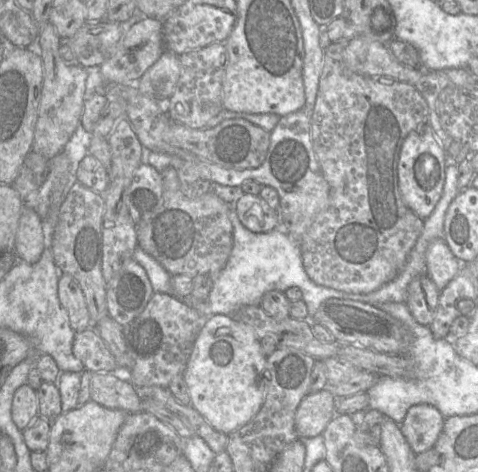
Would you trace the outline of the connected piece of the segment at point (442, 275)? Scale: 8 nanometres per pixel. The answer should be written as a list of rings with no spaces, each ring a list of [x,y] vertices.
[[[443,238],[433,240],[426,250],[425,274],[442,290],[460,271],[462,263]]]

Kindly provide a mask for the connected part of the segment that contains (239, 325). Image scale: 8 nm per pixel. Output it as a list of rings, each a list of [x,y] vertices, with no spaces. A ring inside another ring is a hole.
[[[209,317],[199,333],[183,374],[191,406],[209,424],[230,435],[248,424],[260,411],[266,397],[266,360],[255,330],[233,317]]]

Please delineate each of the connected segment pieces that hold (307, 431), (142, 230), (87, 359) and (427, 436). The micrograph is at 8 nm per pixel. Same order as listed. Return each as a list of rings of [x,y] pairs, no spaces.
[[[328,390],[310,393],[300,403],[295,427],[300,439],[314,438],[323,434],[329,422],[337,414],[334,398]]]
[[[173,167],[165,168],[161,175],[162,199],[160,205],[137,224],[138,246],[154,257],[171,275],[186,275],[191,278],[204,274],[218,275],[228,261],[233,247],[233,226],[229,218],[231,206],[212,190],[198,198],[188,198],[180,188],[177,170]]]
[[[94,327],[76,333],[73,353],[90,372],[119,373],[114,355]]]
[[[423,403],[411,406],[399,426],[412,451],[418,454],[434,447],[444,421],[437,408]]]

